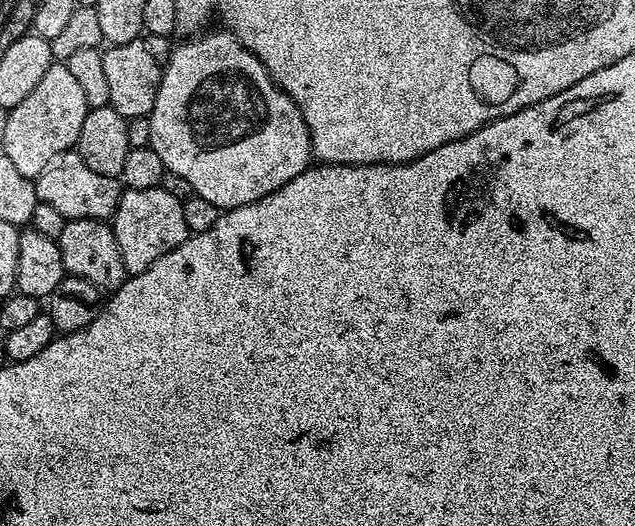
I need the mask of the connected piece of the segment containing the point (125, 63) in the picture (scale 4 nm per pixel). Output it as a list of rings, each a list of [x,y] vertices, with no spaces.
[[[143,32],[135,40],[127,40],[127,44],[109,46],[103,53],[103,69],[111,91],[109,105],[127,120],[149,117],[155,108],[155,96],[159,96],[165,66],[169,63],[171,42],[161,34],[149,33]]]

